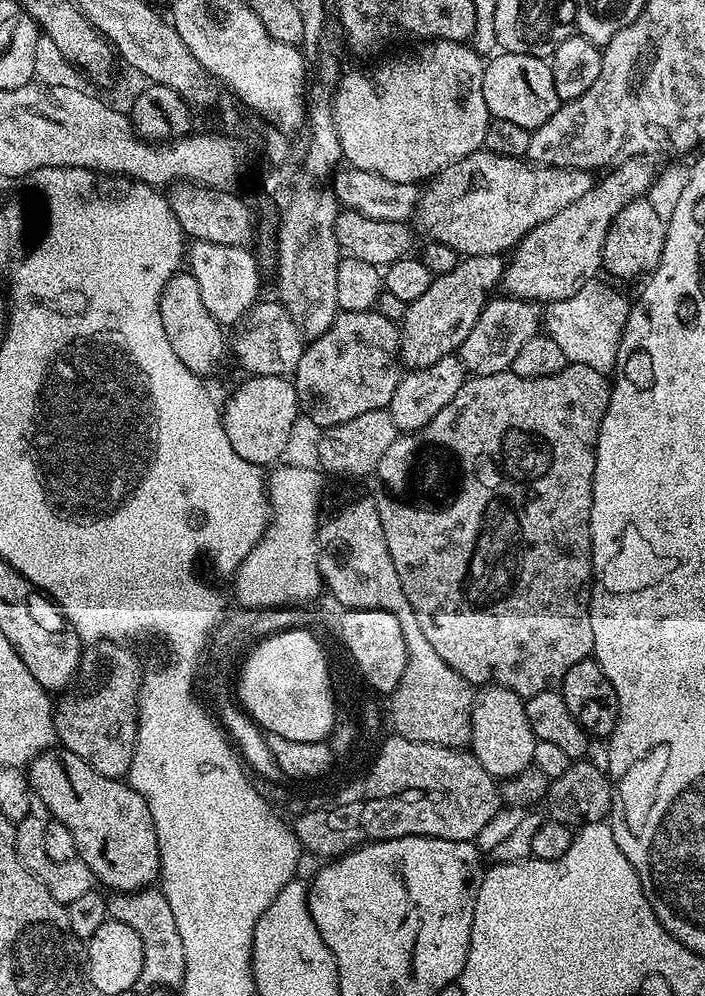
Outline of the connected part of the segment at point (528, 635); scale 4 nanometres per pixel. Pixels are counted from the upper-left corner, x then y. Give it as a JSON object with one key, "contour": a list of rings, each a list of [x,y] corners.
{"contour":[[[569,364],[558,374],[550,374],[546,378],[523,380],[510,370],[489,376],[472,376],[465,379],[462,390],[458,390],[454,399],[430,418],[426,427],[401,435],[390,446],[386,464],[392,469],[385,474],[380,492],[384,496],[392,495],[392,500],[377,499],[376,509],[382,518],[390,558],[394,558],[394,570],[398,570],[398,582],[402,582],[406,598],[410,598],[410,606],[414,606],[422,634],[426,634],[430,646],[434,646],[447,664],[458,670],[458,674],[473,686],[497,684],[525,698],[551,692],[560,685],[566,670],[570,670],[574,662],[582,662],[592,656],[594,630],[590,630],[590,606],[594,577],[590,510],[596,443],[611,397],[609,377],[581,364]]]}

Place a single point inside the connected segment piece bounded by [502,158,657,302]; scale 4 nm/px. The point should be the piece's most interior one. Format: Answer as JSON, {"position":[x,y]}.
{"position":[558,257]}

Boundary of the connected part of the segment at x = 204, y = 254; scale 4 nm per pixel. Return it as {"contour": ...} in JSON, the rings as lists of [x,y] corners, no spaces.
{"contour":[[[195,240],[191,241],[190,247],[186,252],[186,264],[190,269],[194,282],[198,282],[198,290],[202,293],[202,302],[206,305],[206,310],[222,326],[228,324],[239,325],[247,317],[252,309],[252,305],[257,303],[260,292],[260,268],[256,265],[254,257],[248,253],[247,247],[238,245],[219,245],[216,242]]]}

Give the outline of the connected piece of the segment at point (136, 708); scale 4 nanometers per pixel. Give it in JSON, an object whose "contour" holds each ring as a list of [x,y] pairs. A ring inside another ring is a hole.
{"contour":[[[89,643],[80,653],[80,670],[74,683],[54,704],[57,741],[94,766],[98,774],[115,780],[127,777],[140,725],[142,660],[140,664],[131,650],[123,643]]]}

